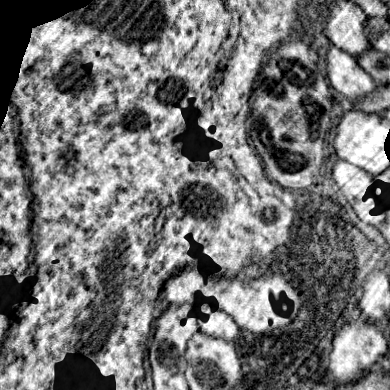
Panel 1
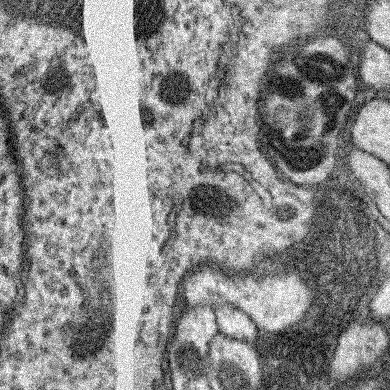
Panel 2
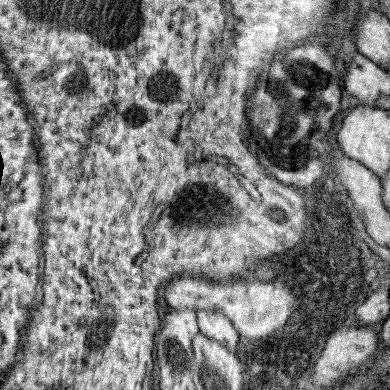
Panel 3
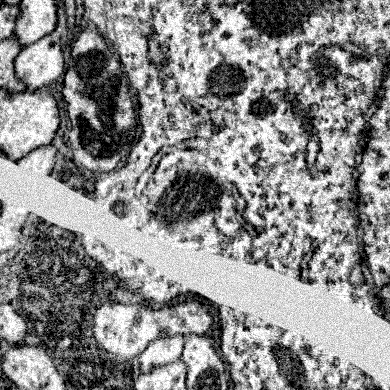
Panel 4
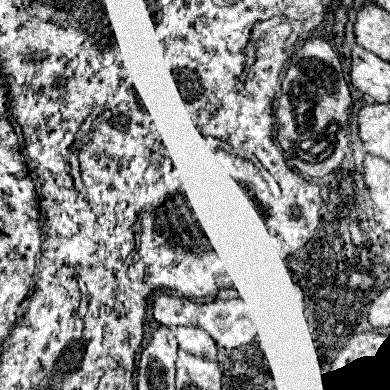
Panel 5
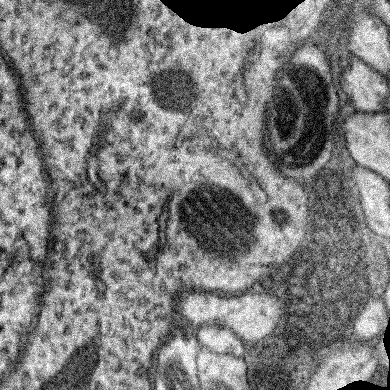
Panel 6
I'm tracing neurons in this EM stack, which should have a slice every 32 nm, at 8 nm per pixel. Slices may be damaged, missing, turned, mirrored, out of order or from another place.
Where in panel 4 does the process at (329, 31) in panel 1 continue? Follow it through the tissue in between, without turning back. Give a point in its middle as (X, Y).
(36, 16)

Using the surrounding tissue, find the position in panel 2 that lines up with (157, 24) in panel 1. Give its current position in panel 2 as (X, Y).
(159, 17)

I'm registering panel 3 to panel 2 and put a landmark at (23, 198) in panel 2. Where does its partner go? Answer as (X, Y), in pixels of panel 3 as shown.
(40, 196)

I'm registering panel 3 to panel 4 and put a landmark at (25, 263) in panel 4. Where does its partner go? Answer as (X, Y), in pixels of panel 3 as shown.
(361, 257)

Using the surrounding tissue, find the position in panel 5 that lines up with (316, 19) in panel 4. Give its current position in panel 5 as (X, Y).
(69, 31)

